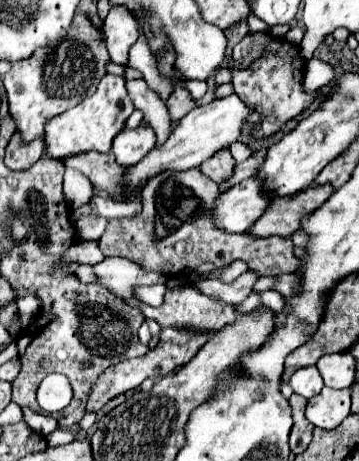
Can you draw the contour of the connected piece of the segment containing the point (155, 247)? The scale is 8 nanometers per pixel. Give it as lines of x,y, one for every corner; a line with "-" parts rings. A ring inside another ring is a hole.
187,169
187,171
161,171
153,175
145,187
143,187
143,211
135,219
127,219
123,227
119,223
109,223
105,235
99,241
99,249
105,257
111,255
121,255
127,259
135,259
135,263
143,263
143,267
167,275
177,275
179,271
197,271
197,273
207,273
215,267
229,265
235,259
247,261
249,269
259,271
259,275
281,275
281,273
295,273
303,263
295,257
293,241
291,237
255,237
249,231
243,233
227,233
219,229
213,223
213,213
215,213
215,201
221,195
219,185
211,181
207,175
203,175
199,169

